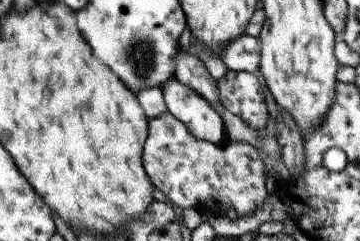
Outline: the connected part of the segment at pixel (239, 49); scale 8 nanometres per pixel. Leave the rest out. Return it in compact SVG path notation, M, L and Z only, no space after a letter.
M245 34L229 40L219 50L218 57L223 60L229 70L255 73L260 69L260 54L258 38Z

